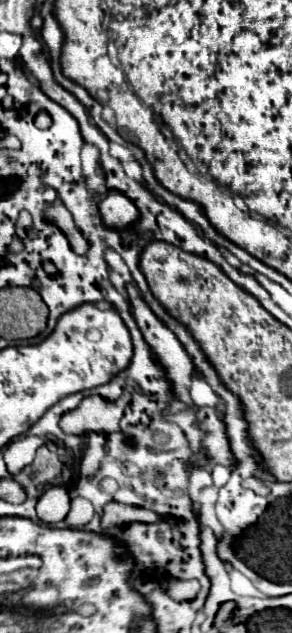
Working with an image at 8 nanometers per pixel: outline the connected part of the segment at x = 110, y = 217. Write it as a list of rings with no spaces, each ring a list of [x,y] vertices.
[[[116,191],[106,193],[100,203],[100,213],[104,223],[116,229],[124,229],[138,219],[138,209],[134,207],[134,203]]]

